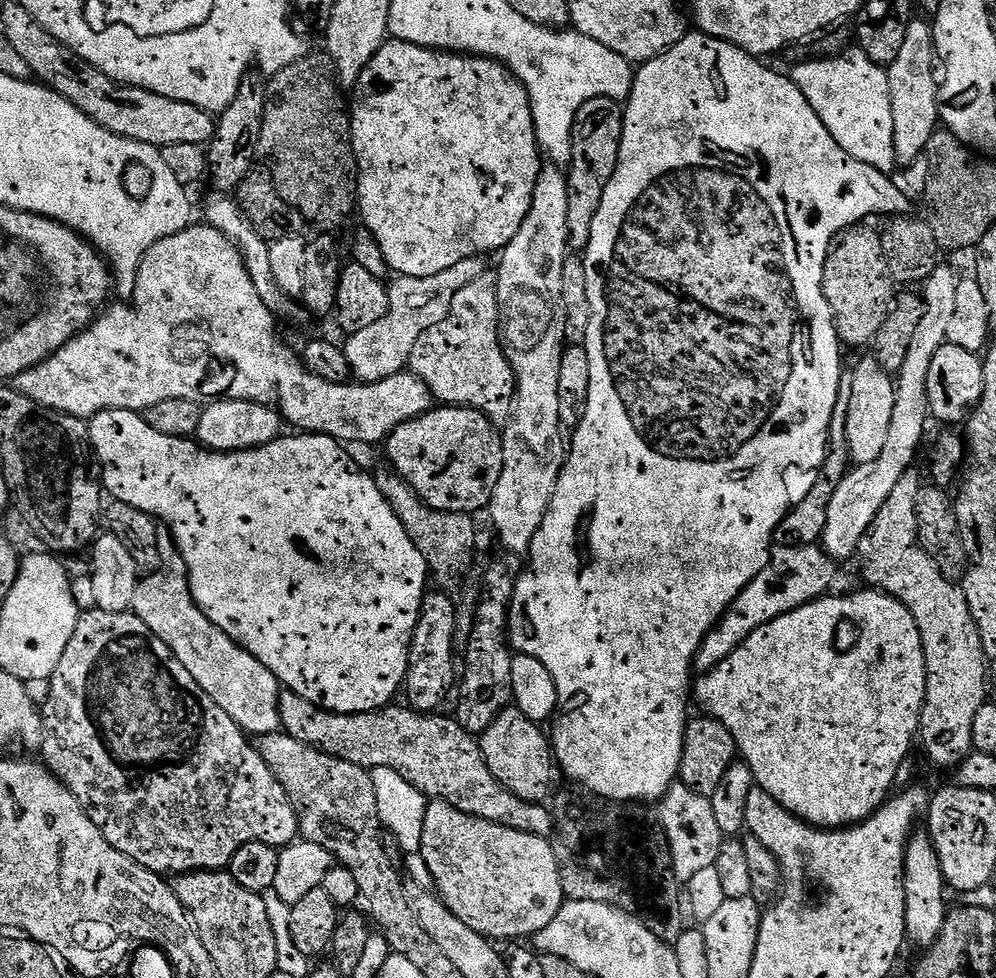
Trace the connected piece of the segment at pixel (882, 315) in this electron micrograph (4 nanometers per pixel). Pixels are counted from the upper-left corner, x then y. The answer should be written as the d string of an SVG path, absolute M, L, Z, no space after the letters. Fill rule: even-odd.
M861 222L844 229L832 241L824 267L824 293L826 302L830 302L832 321L836 324L836 332L840 335L841 345L860 348L871 345L878 330L882 330L882 322L886 322L888 309L894 299L894 281L890 274L890 266L886 262L886 254L882 250L882 238L877 229L871 228L871 223Z

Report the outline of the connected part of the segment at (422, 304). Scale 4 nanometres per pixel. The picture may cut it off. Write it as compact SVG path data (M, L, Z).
M475 256L450 266L450 270L442 270L442 274L426 278L396 276L388 288L389 309L386 316L372 326L349 335L348 344L343 345L355 379L365 384L373 384L382 378L390 378L405 371L408 368L410 354L414 354L414 345L418 343L418 338L426 334L430 326L438 326L438 322L442 322L446 314L450 314L454 294L458 294L462 286L470 286L474 278L485 275L484 262L481 257Z

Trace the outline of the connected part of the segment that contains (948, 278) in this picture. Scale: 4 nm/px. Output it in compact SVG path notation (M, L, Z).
M941 264L922 285L922 319L910 338L910 347L906 352L902 369L897 372L894 380L894 411L889 433L886 434L886 443L873 462L855 465L849 469L846 478L838 484L838 489L830 500L830 506L827 507L826 530L823 531L820 544L827 555L837 562L843 562L850 557L853 559L857 555L861 538L869 529L875 515L889 498L902 474L911 471L915 465L913 462L924 436L926 422L928 423L930 418L926 379L929 377L934 354L947 343L946 331L951 323L951 316L955 313L955 295L958 294L960 279L959 273L954 269L947 264Z

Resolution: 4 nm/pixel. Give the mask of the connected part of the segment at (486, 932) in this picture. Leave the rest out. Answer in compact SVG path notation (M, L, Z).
M432 800L426 810L426 818L422 822L422 846L419 853L426 860L430 874L433 876L433 885L439 897L443 900L446 907L451 910L454 915L470 926L478 934L485 936L492 942L498 940L516 940L512 942L520 942L523 936L535 938L539 932L546 930L546 926L550 926L550 922L554 922L554 918L558 914L558 910L566 903L566 897L562 890L562 878L560 877L561 857L558 855L557 849L552 849L553 841L543 836L535 836L534 834L526 834L522 830L514 830L510 826L498 826L489 820L482 818L474 818L470 814L466 814L462 810L458 810L453 804L448 804L444 800Z

